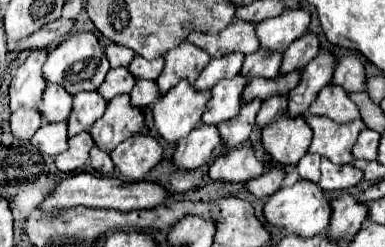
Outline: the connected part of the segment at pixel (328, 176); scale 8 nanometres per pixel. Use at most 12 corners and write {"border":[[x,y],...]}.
{"border":[[322,158],[322,190],[346,190],[364,178],[352,164]]}

